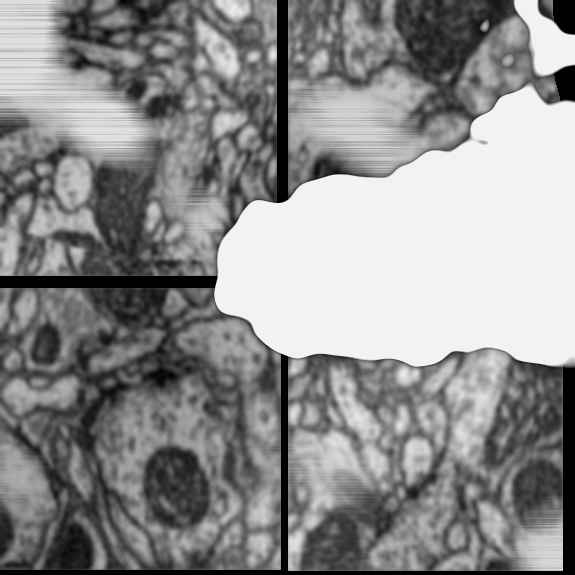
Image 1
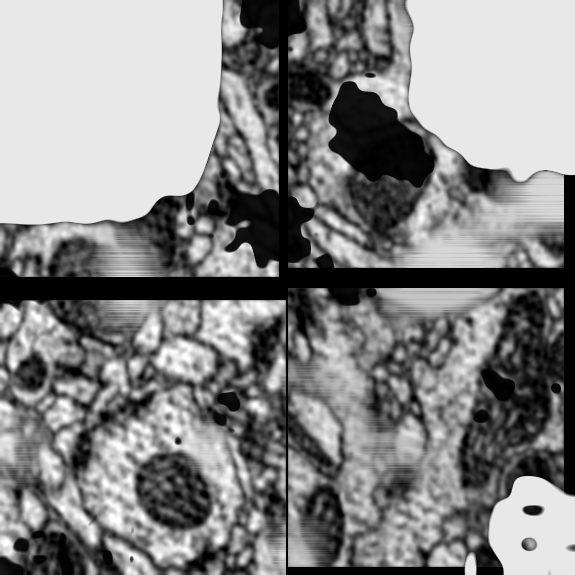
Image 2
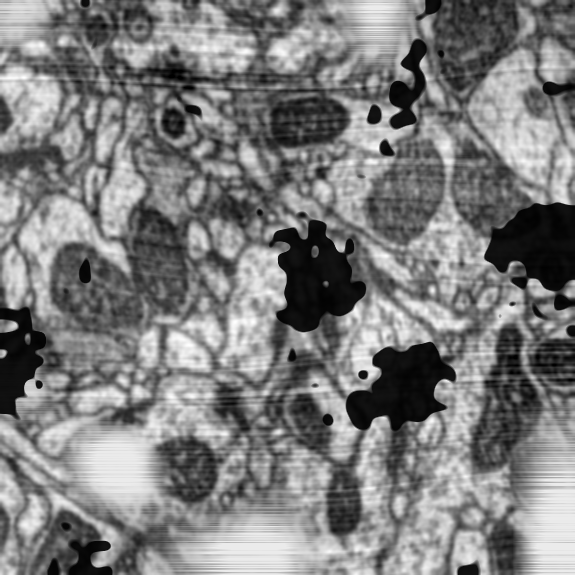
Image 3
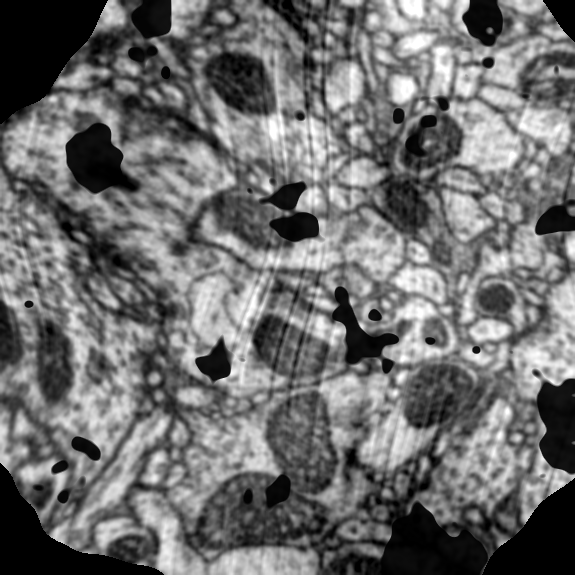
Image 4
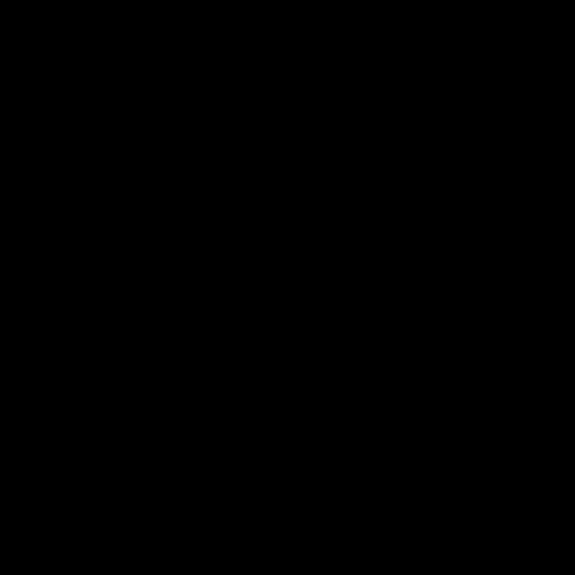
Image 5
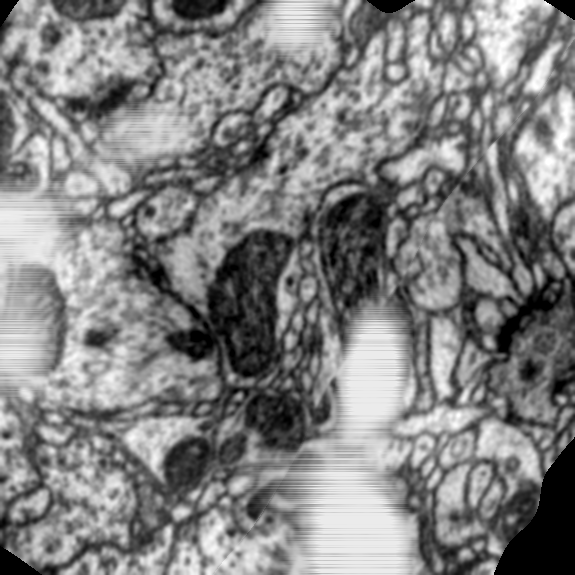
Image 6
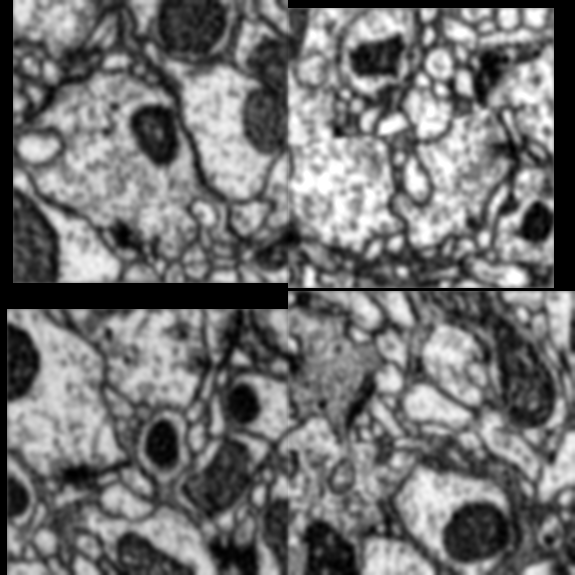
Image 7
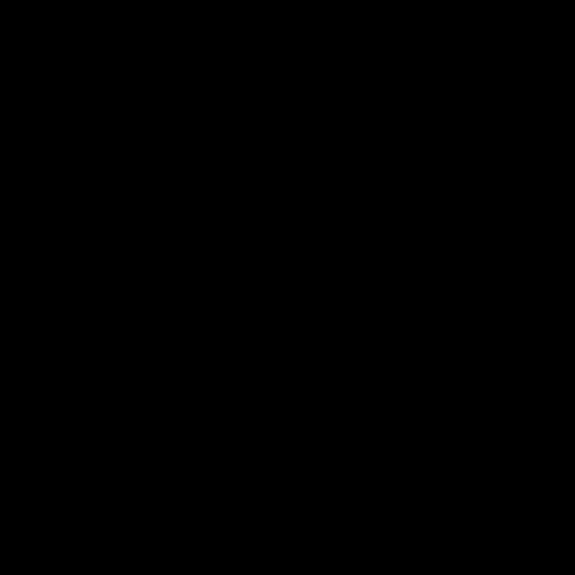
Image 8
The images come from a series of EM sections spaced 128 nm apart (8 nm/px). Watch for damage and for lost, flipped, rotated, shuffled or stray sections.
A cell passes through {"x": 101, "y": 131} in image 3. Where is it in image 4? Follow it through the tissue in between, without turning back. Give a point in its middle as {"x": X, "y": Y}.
{"x": 494, "y": 205}

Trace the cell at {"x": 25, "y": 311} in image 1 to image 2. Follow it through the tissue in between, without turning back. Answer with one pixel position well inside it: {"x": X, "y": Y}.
{"x": 9, "y": 319}

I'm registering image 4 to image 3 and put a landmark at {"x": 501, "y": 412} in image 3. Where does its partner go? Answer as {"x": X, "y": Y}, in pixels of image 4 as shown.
{"x": 66, "y": 360}

